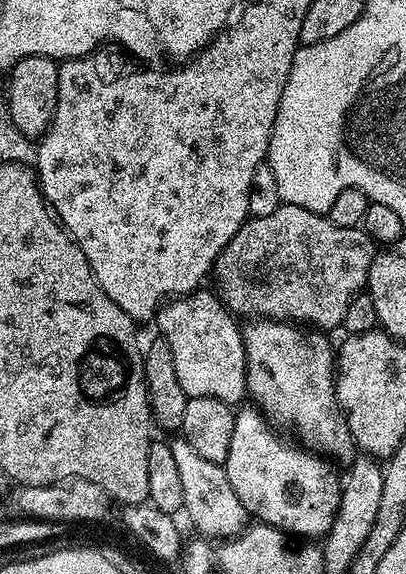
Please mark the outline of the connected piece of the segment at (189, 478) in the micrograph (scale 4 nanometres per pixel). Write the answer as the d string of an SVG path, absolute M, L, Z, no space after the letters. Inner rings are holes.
M180 436L169 442L171 456L175 456L175 465L179 468L179 477L183 480L184 513L189 513L198 535L210 540L236 538L247 526L247 515L243 504L239 504L239 496L231 488L231 480L227 480L227 472L220 462L203 460L191 444Z

